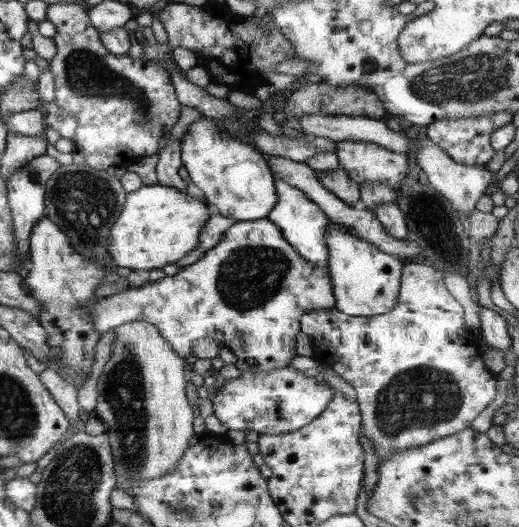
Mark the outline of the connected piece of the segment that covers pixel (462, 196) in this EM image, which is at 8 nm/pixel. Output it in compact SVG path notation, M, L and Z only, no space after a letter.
M428 137L418 140L415 144L416 148L411 155L415 155L417 165L426 173L430 184L447 198L453 209L463 212L469 220L471 212L475 209L476 201L484 196L486 188L494 185L495 172L487 166L466 166L456 162Z

